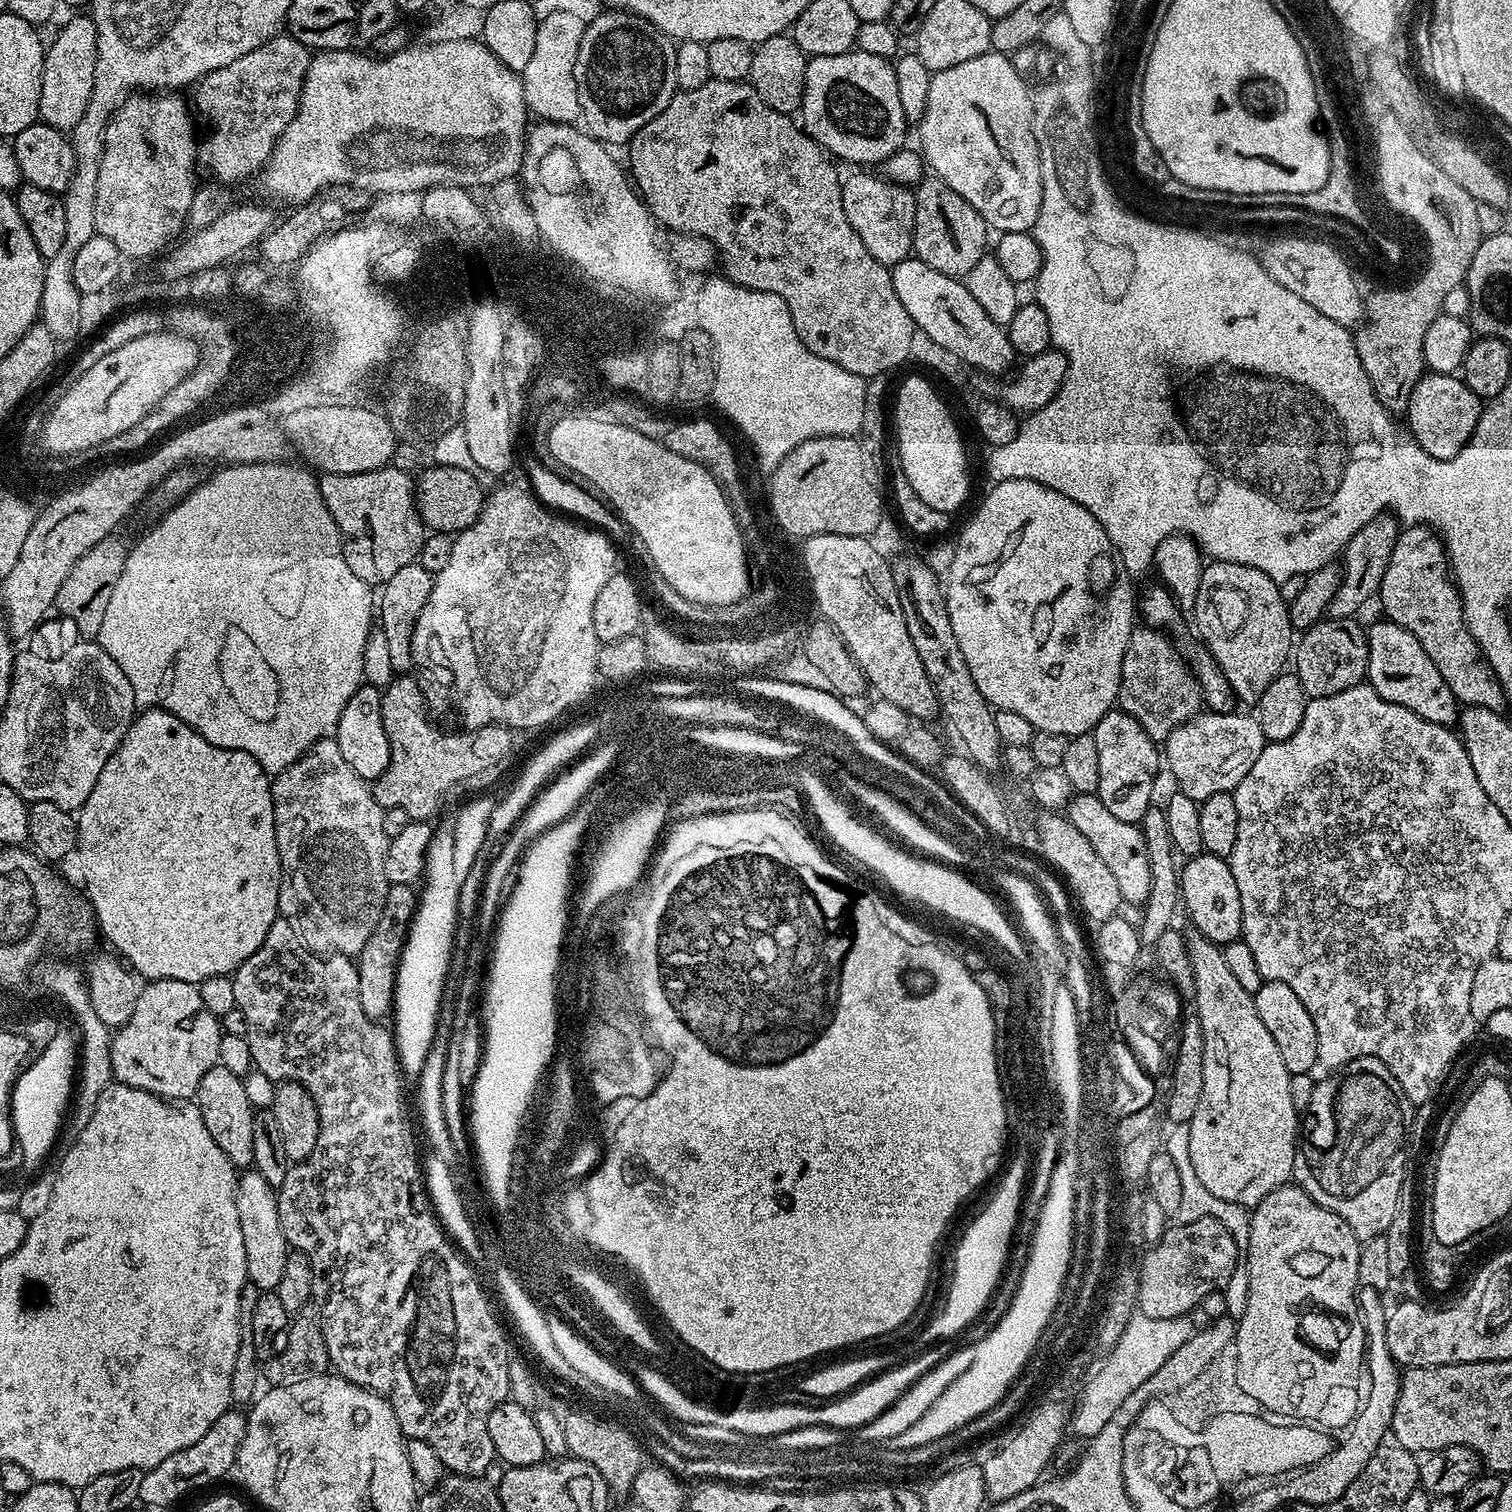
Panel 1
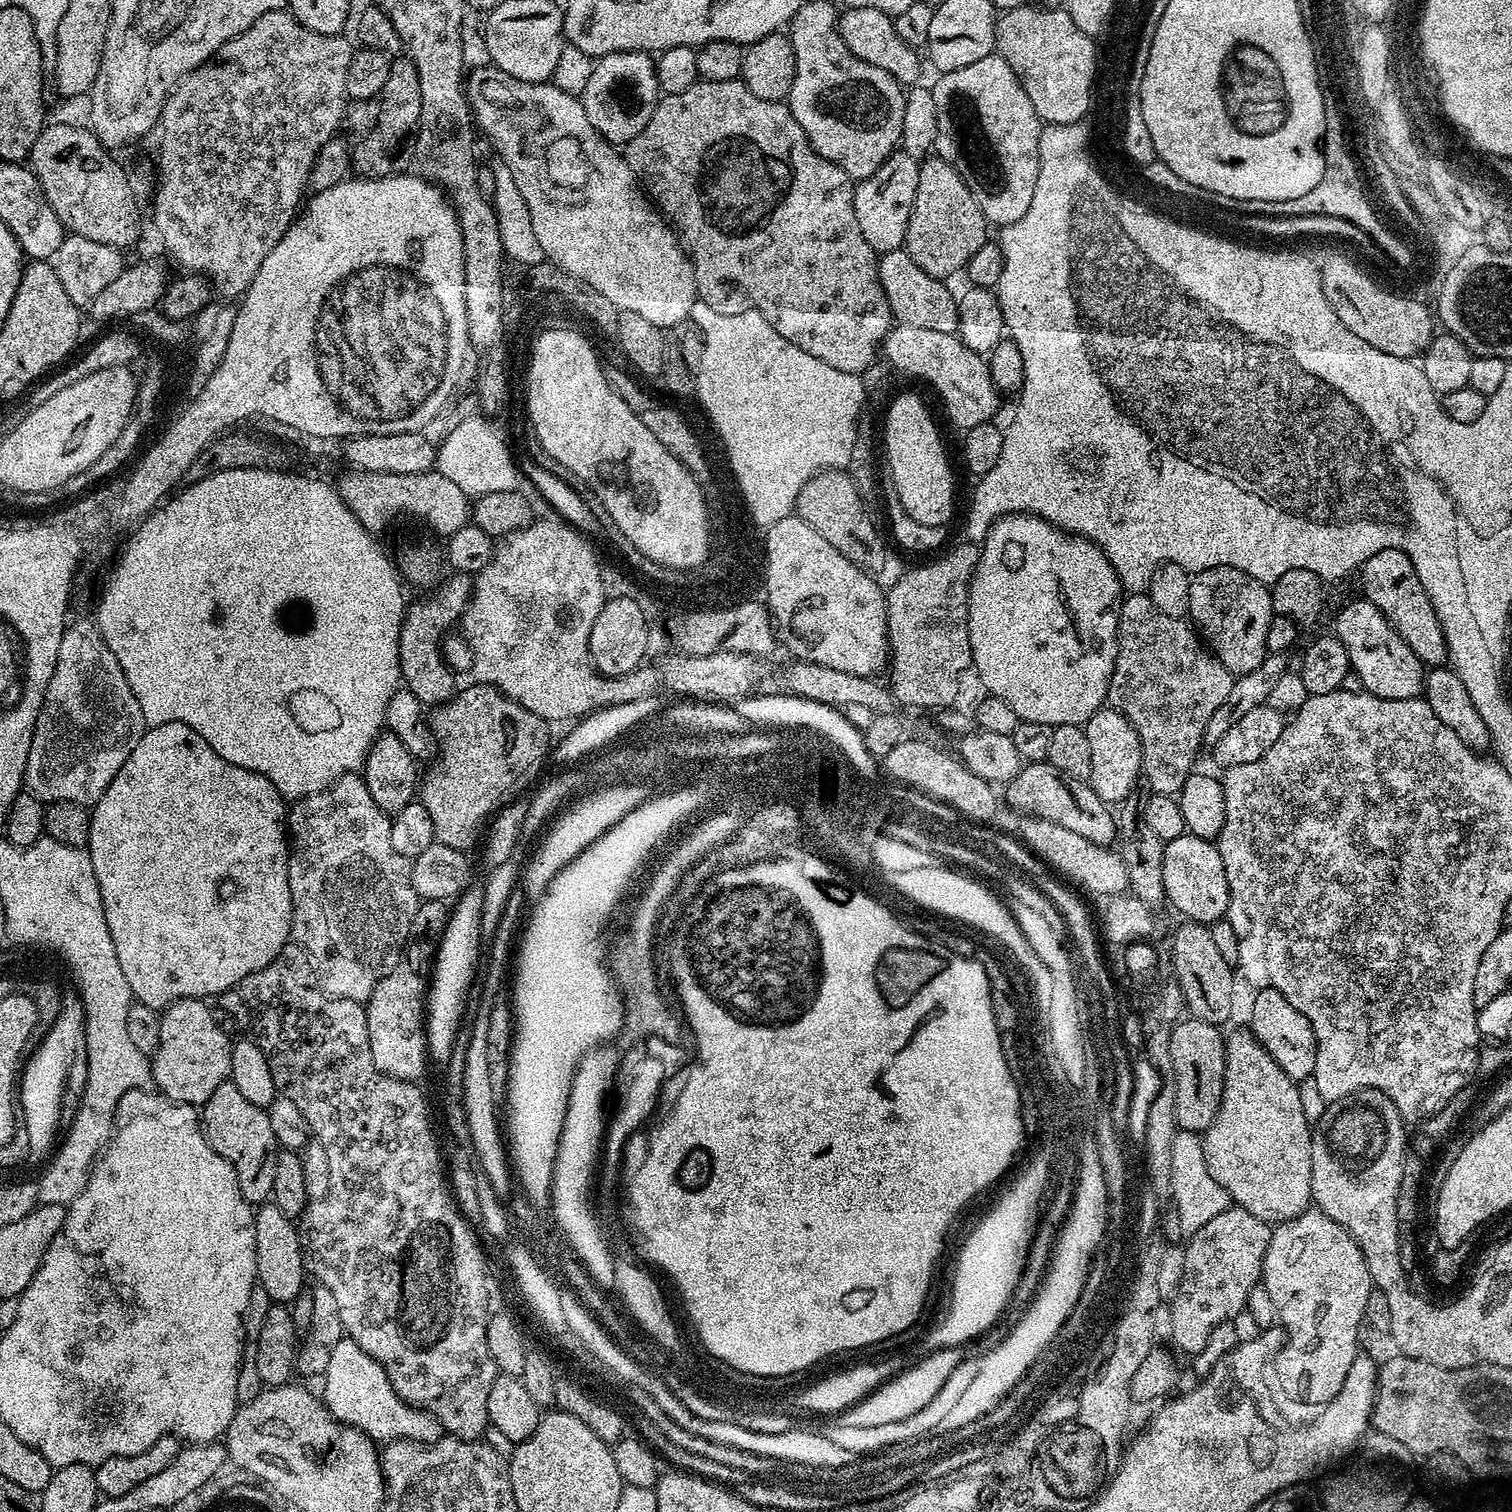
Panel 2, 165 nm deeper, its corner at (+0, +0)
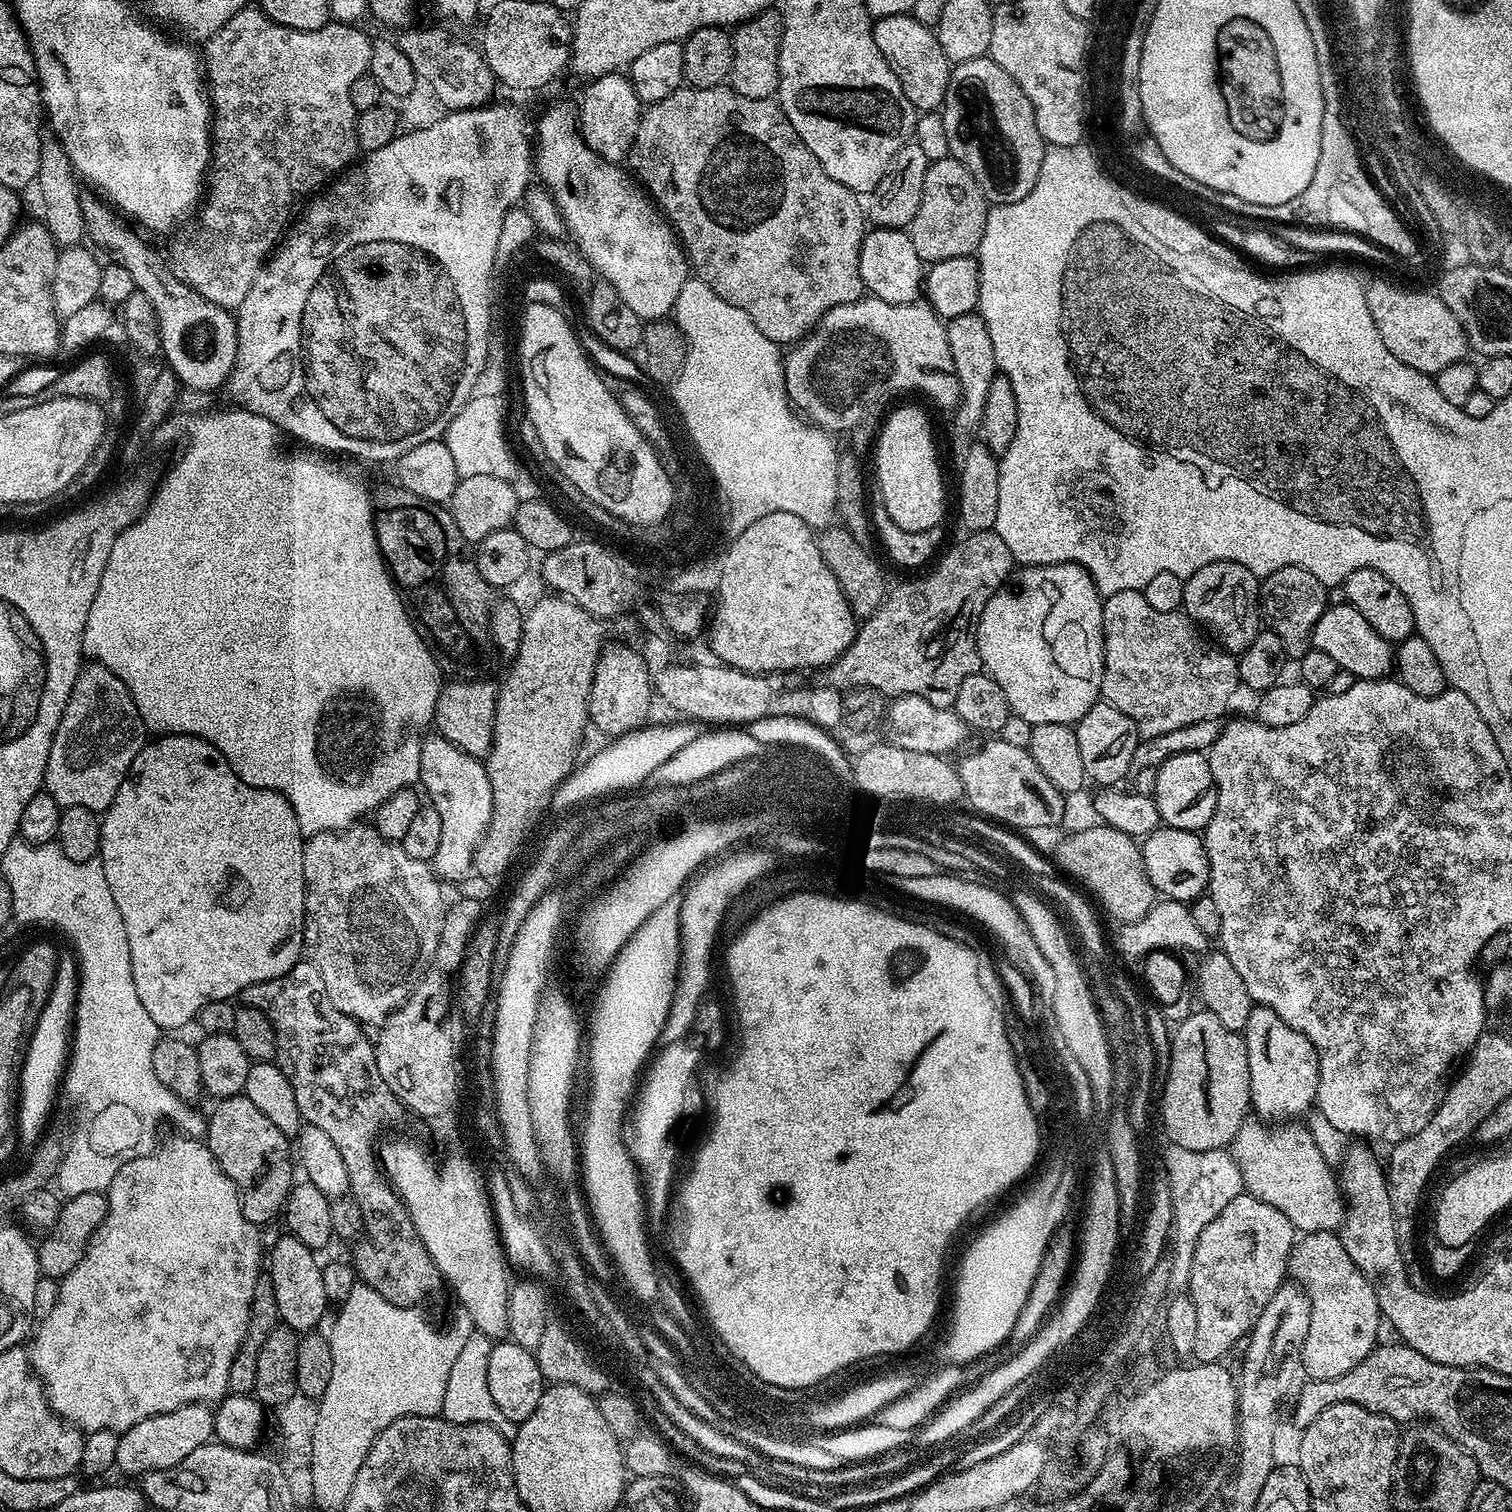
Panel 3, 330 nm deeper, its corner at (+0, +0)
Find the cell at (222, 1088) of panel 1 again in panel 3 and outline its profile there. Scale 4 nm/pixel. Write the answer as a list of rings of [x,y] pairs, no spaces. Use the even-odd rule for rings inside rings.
[[[242,1094],[227,1096],[224,1100],[216,1100],[213,1105],[212,1113],[206,1116],[207,1146],[214,1154],[218,1166],[222,1166],[226,1178],[230,1178],[230,1182],[234,1182],[236,1193],[240,1196],[244,1220],[257,1226],[265,1226],[264,1224],[270,1223],[275,1216],[277,1219],[283,1213],[284,1203],[288,1200],[288,1194],[294,1183],[294,1177],[292,1177],[294,1152],[291,1147],[288,1149],[289,1137],[285,1136],[282,1130],[278,1130],[278,1126],[274,1126],[274,1122],[270,1122],[270,1118],[266,1118],[266,1114],[259,1112],[254,1107],[254,1102],[250,1102],[250,1098],[246,1098]]]

